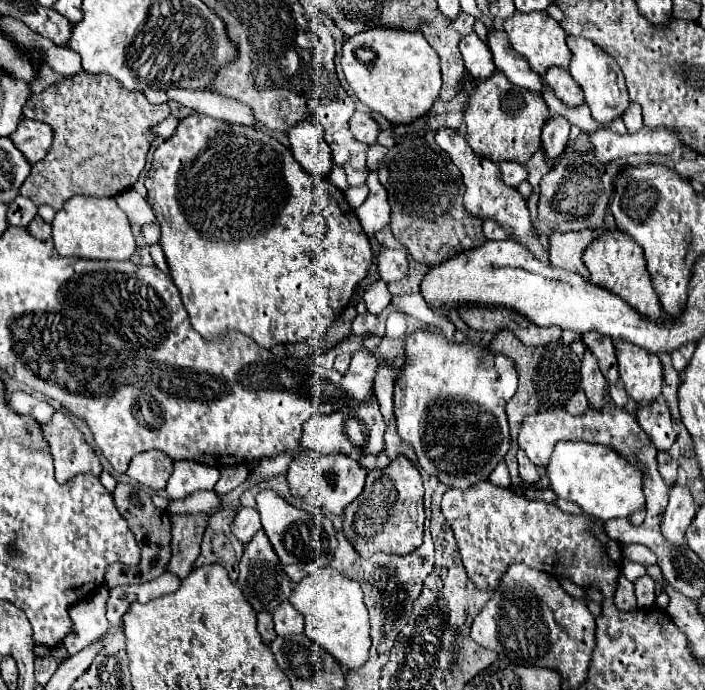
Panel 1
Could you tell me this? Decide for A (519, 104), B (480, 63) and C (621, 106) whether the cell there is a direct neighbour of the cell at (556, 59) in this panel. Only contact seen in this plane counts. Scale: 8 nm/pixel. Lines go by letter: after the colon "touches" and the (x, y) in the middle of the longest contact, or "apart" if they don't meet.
A: apart
B: apart
C: touches (570, 52)

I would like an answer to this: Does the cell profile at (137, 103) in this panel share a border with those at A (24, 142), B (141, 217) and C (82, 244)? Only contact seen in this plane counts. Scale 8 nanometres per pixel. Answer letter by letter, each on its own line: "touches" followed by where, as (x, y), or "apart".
A: touches (47, 125)
B: touches (123, 191)
C: touches (84, 195)

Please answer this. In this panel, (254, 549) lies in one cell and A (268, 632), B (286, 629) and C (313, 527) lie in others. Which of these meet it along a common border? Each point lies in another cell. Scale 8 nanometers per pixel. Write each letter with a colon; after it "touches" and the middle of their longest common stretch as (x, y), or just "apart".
A: touches (265, 611)
B: touches (279, 604)
C: touches (272, 547)

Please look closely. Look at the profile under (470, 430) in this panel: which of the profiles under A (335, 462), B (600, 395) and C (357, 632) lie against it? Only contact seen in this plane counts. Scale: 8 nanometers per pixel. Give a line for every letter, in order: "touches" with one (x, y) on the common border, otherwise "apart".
A: apart
B: apart
C: apart

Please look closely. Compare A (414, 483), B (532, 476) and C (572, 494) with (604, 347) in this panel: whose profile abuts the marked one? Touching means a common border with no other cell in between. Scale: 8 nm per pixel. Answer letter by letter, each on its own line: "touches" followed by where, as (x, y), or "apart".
A: apart
B: apart
C: apart

